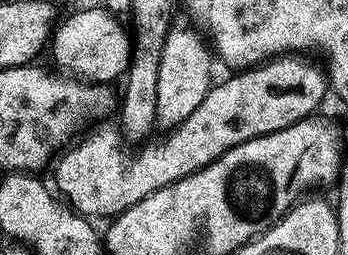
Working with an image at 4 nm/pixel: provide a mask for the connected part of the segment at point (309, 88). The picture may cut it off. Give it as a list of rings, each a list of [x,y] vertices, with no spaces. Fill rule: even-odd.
[[[289,53],[273,57],[251,69],[229,74],[232,76],[225,83],[217,82],[210,88],[206,97],[202,97],[202,105],[198,105],[198,109],[194,109],[194,113],[190,113],[186,121],[171,128],[165,134],[168,135],[165,139],[160,139],[157,143],[146,144],[133,159],[131,153],[124,148],[125,136],[115,122],[104,121],[93,126],[83,136],[85,139],[81,143],[73,142],[55,160],[55,190],[67,200],[72,210],[79,211],[85,217],[93,217],[92,215],[115,217],[126,209],[130,209],[130,205],[138,205],[142,197],[153,195],[158,189],[176,183],[179,179],[185,179],[188,175],[195,175],[203,167],[209,167],[218,157],[225,155],[231,147],[237,147],[246,141],[269,135],[275,131],[281,131],[298,121],[315,116],[319,112],[316,110],[319,109],[324,94],[329,94],[330,80],[323,66],[315,67],[314,64],[307,63],[304,59],[307,58],[296,53]]]

